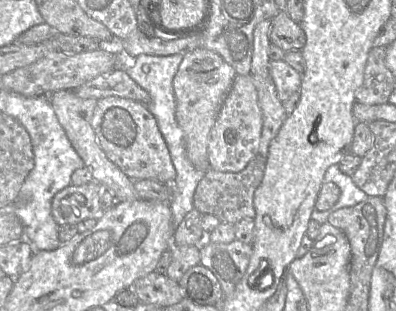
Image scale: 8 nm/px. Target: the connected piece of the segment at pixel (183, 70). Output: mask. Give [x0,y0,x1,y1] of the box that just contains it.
[174,46,236,172]

